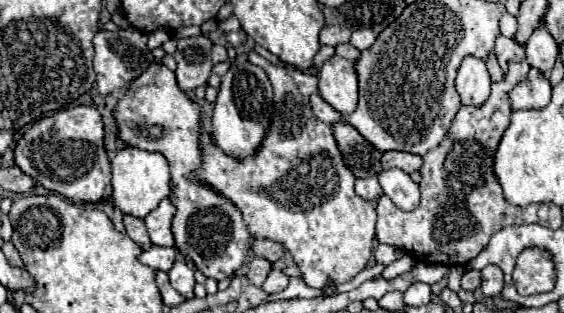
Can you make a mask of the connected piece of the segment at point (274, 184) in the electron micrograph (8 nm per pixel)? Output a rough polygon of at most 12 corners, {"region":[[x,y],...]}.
{"region":[[255,52],[275,90],[253,160],[201,134],[197,178],[253,238],[285,244],[311,288],[371,258],[353,190],[317,76]]}

